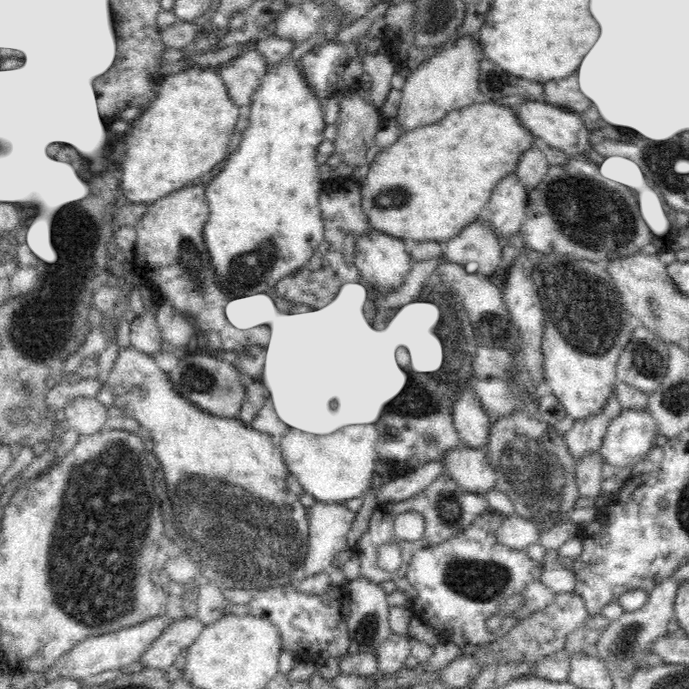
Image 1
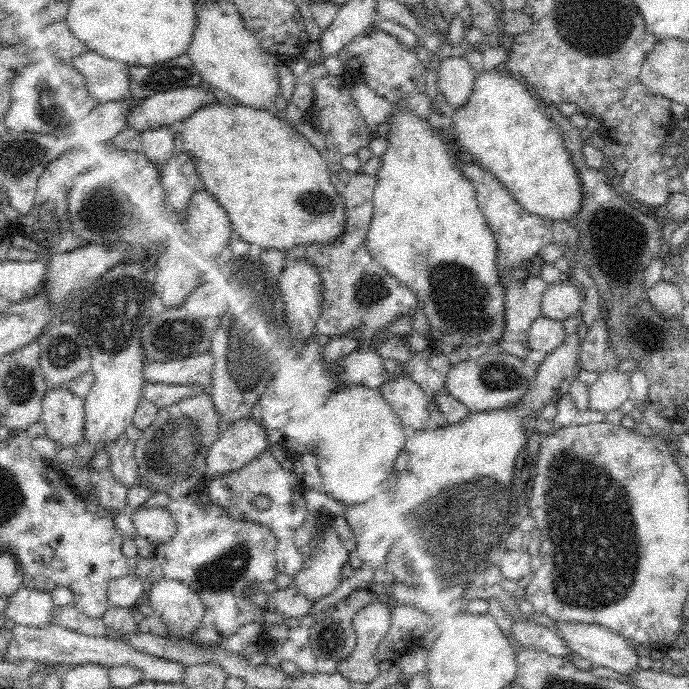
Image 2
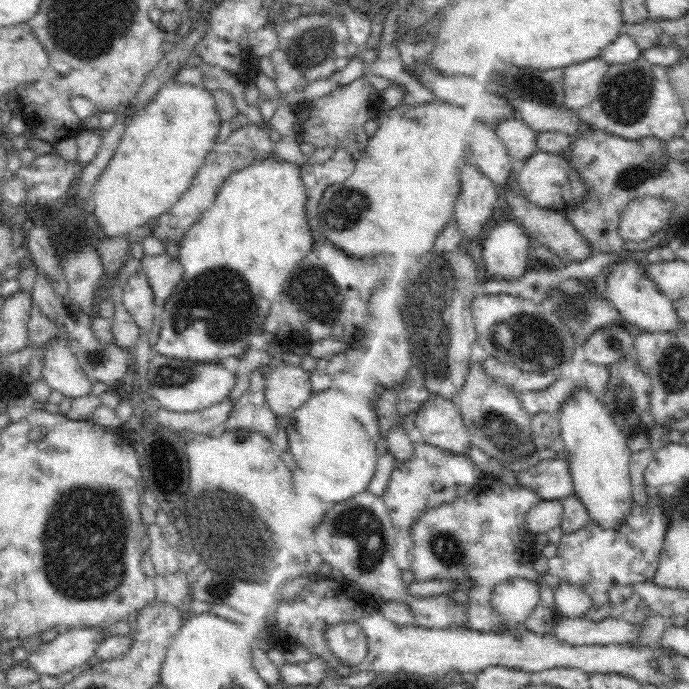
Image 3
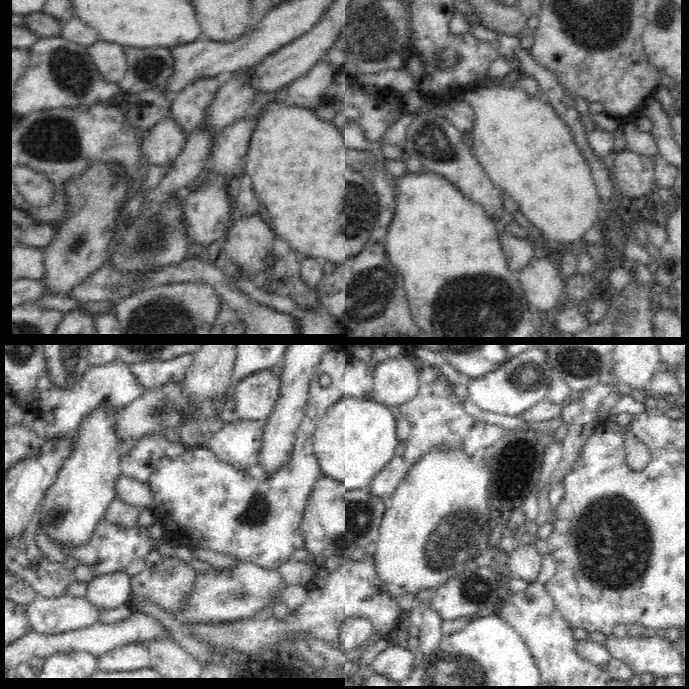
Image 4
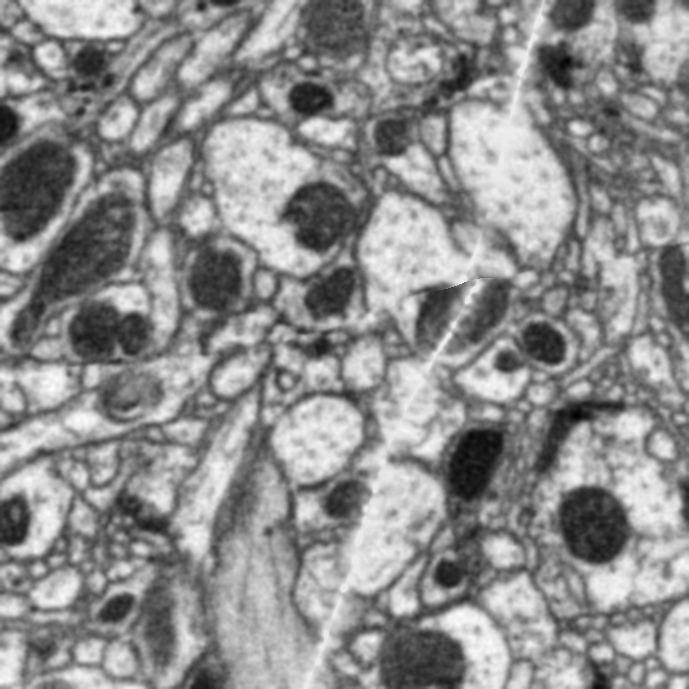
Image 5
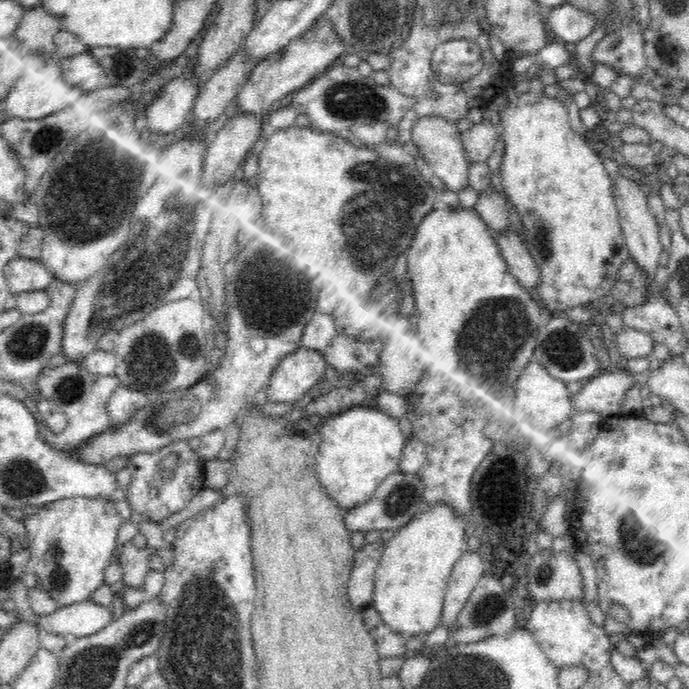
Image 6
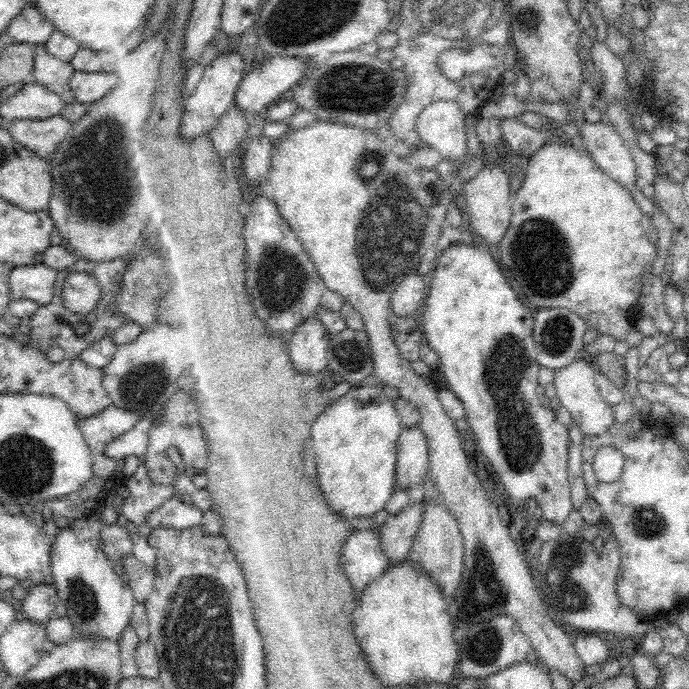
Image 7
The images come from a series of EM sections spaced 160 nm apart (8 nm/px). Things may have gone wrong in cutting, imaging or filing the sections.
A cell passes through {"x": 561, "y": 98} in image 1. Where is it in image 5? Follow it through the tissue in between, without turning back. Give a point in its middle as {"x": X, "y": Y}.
{"x": 49, "y": 58}

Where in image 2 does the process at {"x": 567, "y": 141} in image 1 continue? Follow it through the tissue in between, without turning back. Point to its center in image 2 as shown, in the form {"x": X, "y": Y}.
{"x": 176, "y": 106}

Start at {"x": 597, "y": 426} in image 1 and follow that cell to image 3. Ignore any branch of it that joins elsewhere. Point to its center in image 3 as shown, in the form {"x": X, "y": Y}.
{"x": 550, "y": 480}

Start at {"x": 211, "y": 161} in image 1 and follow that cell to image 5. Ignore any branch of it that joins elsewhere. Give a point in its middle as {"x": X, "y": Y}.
{"x": 524, "y": 187}

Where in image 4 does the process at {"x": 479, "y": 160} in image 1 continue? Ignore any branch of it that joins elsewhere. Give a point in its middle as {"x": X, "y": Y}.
{"x": 323, "y": 198}

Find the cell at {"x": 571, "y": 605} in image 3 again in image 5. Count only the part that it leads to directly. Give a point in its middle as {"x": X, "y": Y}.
{"x": 61, "y": 588}

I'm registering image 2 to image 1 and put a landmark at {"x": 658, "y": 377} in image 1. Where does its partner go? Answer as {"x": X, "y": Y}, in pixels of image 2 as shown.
{"x": 42, "y": 375}

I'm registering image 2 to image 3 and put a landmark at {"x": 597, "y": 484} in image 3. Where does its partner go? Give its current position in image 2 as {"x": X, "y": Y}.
{"x": 92, "y": 482}

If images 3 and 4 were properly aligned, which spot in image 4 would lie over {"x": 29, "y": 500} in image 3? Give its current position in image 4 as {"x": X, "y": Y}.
{"x": 657, "y": 502}

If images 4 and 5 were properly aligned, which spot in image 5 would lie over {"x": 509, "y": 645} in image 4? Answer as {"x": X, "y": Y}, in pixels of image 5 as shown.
{"x": 476, "y": 630}

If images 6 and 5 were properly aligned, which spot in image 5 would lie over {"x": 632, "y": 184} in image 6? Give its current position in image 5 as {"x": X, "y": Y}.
{"x": 594, "y": 175}

